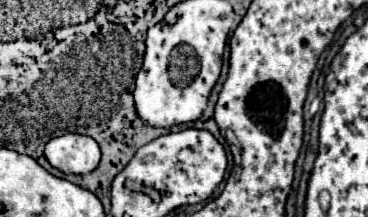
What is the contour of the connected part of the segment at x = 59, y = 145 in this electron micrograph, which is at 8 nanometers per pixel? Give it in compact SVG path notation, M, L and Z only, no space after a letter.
M67 133L51 139L45 145L45 157L55 169L63 171L65 175L85 175L97 168L101 151L91 137Z

